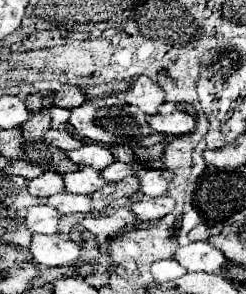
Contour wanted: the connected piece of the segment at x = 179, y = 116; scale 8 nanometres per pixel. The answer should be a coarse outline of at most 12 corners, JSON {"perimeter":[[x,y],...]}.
{"perimeter":[[161,104],[149,126],[167,136],[189,134],[195,118],[175,104]]}

